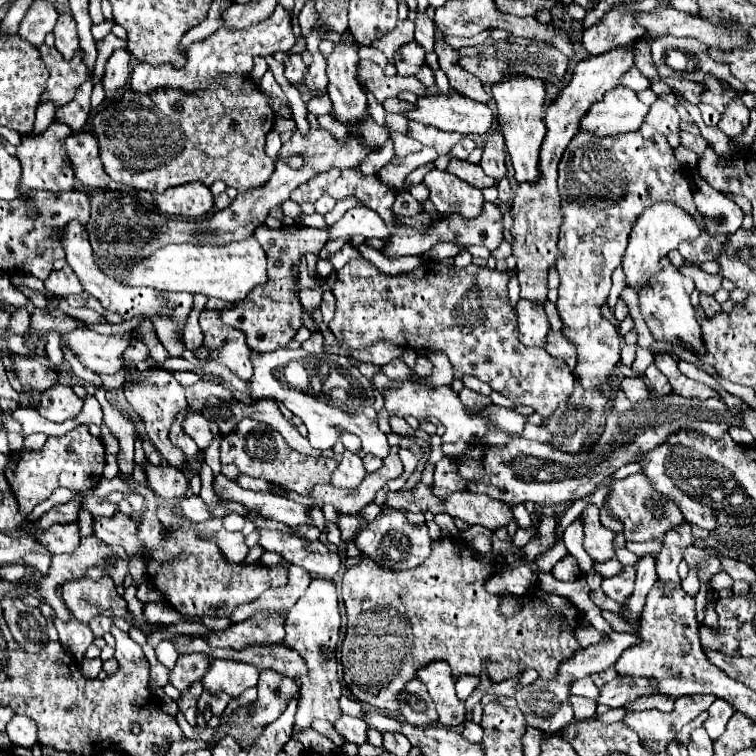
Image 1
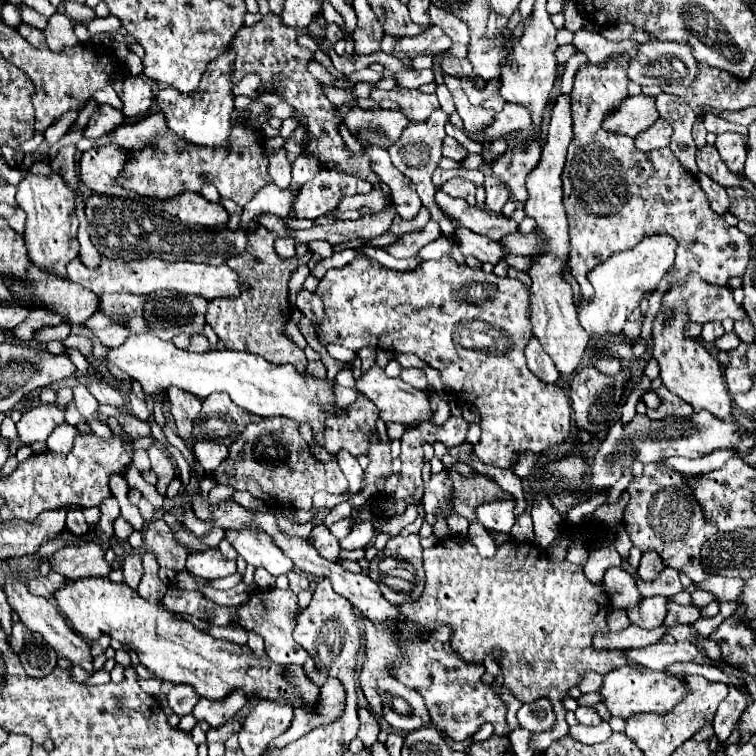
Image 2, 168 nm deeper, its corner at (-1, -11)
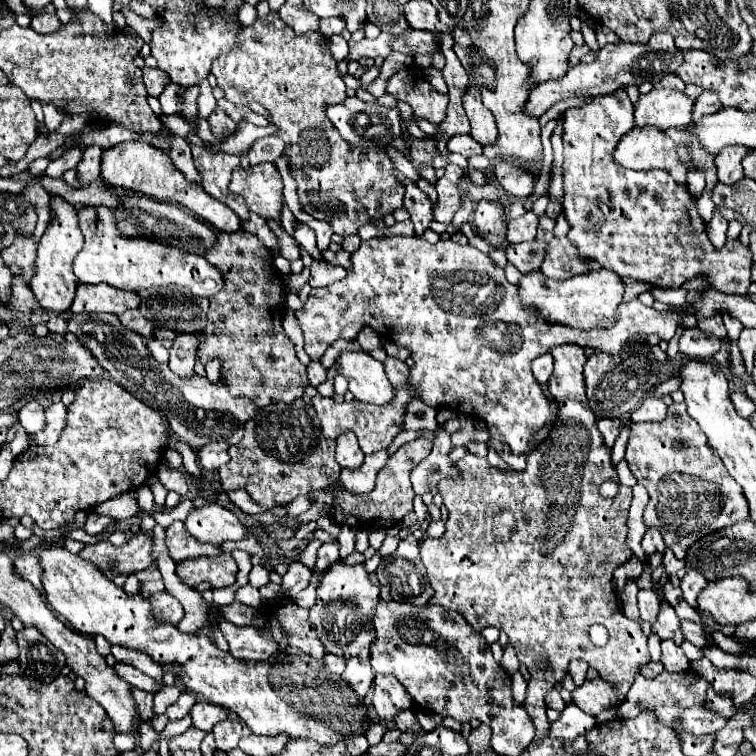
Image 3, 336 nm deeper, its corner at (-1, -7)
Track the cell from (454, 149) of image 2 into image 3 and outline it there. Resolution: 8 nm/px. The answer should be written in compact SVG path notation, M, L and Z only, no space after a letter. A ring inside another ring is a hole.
M453 136L451 140L449 140L449 144L447 144L447 148L451 150L451 152L457 152L457 154L461 154L461 156L465 156L465 158L469 158L469 156L475 156L475 154L481 154L481 144L479 142L475 142L471 136Z

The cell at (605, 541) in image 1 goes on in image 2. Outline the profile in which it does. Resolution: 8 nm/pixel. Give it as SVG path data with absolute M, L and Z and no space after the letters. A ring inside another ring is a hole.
M611 566L605 572L603 588L609 594L615 608L631 608L641 600L641 594L637 592L631 574L619 566Z

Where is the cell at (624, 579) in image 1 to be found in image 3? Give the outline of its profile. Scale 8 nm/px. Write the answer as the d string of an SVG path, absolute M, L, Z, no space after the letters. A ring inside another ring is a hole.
M669 604L661 606L661 612L657 616L657 620L653 622L653 634L657 634L661 640L671 638L675 642L675 646L681 646L685 636L681 632L681 620L677 618L675 610Z

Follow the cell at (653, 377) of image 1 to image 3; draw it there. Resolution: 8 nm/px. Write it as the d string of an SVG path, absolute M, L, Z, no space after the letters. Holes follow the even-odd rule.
M671 404L667 410L667 418L663 422L645 422L645 424L633 424L631 426L631 438L627 444L625 454L631 472L635 474L637 482L643 484L649 490L649 504L645 508L645 526L659 528L663 534L663 540L667 548L675 552L679 560L685 560L687 548L699 540L701 536L707 536L709 532L715 532L719 528L727 528L735 522L743 522L749 518L747 500L743 496L743 490L739 484L729 476L727 468L711 450L707 436L703 436L703 430L695 424L695 420L687 414L687 406L683 404Z

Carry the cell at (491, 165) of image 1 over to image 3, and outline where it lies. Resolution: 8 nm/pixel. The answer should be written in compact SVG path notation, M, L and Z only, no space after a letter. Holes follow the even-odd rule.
M479 202L475 216L473 216L473 226L479 230L481 238L489 242L493 248L499 248L505 240L505 212L499 208L497 202Z

